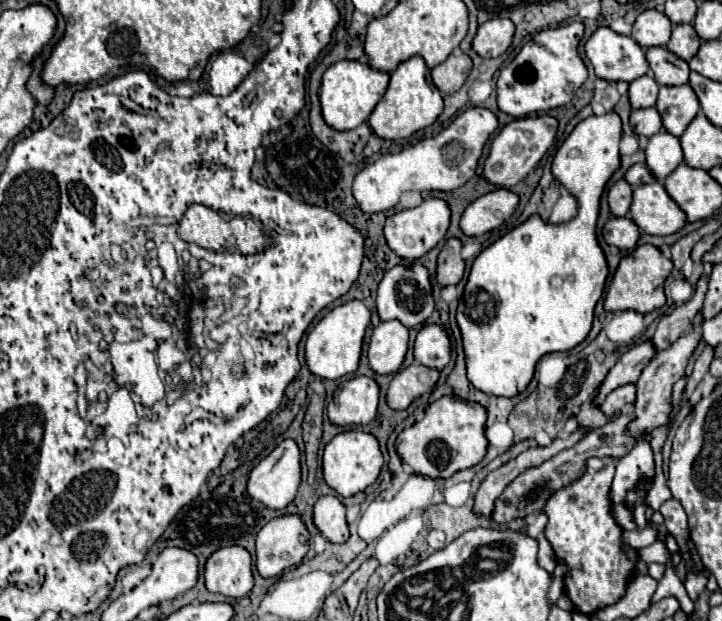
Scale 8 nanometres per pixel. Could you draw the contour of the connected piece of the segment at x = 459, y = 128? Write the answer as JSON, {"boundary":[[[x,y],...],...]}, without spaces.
{"boundary":[[[470,107],[460,113],[442,133],[420,140],[398,153],[382,155],[354,177],[352,195],[358,209],[364,213],[390,211],[398,205],[400,195],[406,191],[454,191],[462,187],[474,175],[484,143],[496,127],[498,119],[492,111],[484,107]]]}

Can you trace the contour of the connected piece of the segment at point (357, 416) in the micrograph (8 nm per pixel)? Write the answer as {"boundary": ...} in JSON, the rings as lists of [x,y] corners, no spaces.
{"boundary":[[[354,377],[340,385],[328,405],[334,425],[368,425],[376,417],[378,385],[372,377]]]}

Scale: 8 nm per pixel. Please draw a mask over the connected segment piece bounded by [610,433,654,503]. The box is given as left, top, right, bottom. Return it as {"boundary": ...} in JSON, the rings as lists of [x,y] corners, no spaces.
{"boundary":[[[646,433],[644,437],[640,437],[636,447],[616,463],[616,473],[610,487],[612,503],[624,503],[626,491],[632,489],[636,481],[642,477],[648,477],[648,479],[654,477],[654,455],[646,439]]]}

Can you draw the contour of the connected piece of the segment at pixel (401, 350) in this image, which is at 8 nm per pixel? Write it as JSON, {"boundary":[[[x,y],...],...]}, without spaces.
{"boundary":[[[400,321],[380,323],[370,337],[368,363],[374,373],[396,373],[408,351],[408,329]]]}

